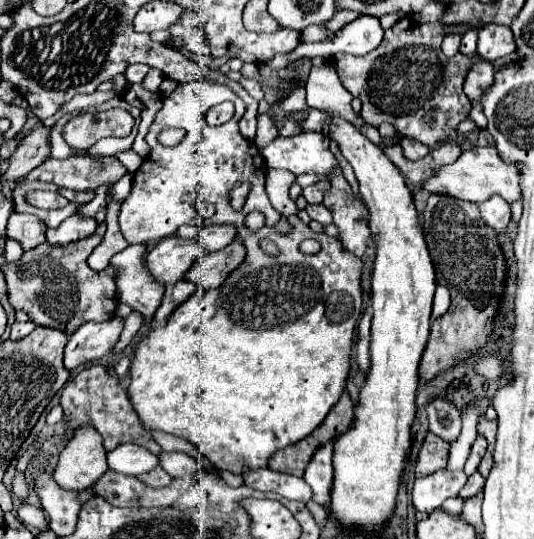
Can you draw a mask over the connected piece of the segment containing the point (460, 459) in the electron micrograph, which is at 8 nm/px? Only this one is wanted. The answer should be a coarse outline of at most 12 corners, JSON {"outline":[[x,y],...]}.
{"outline":[[488,399],[468,405],[462,415],[462,433],[450,445],[448,471],[464,467],[476,439],[478,413]]}

